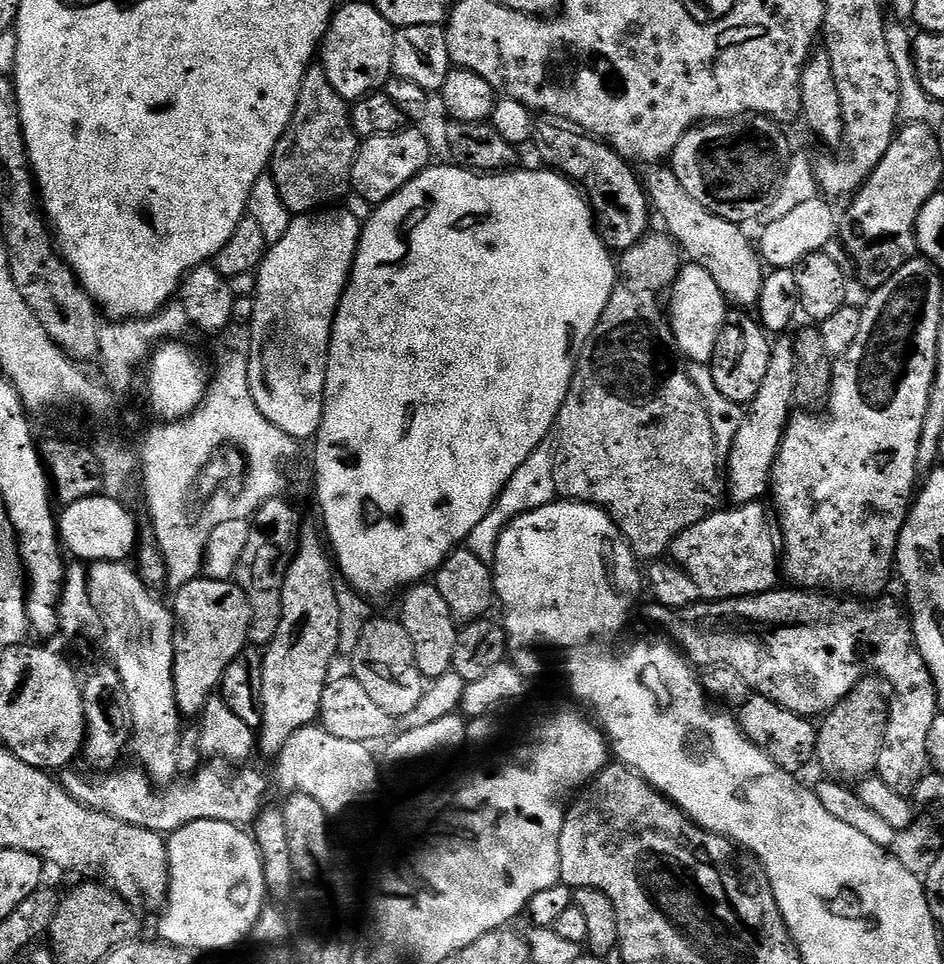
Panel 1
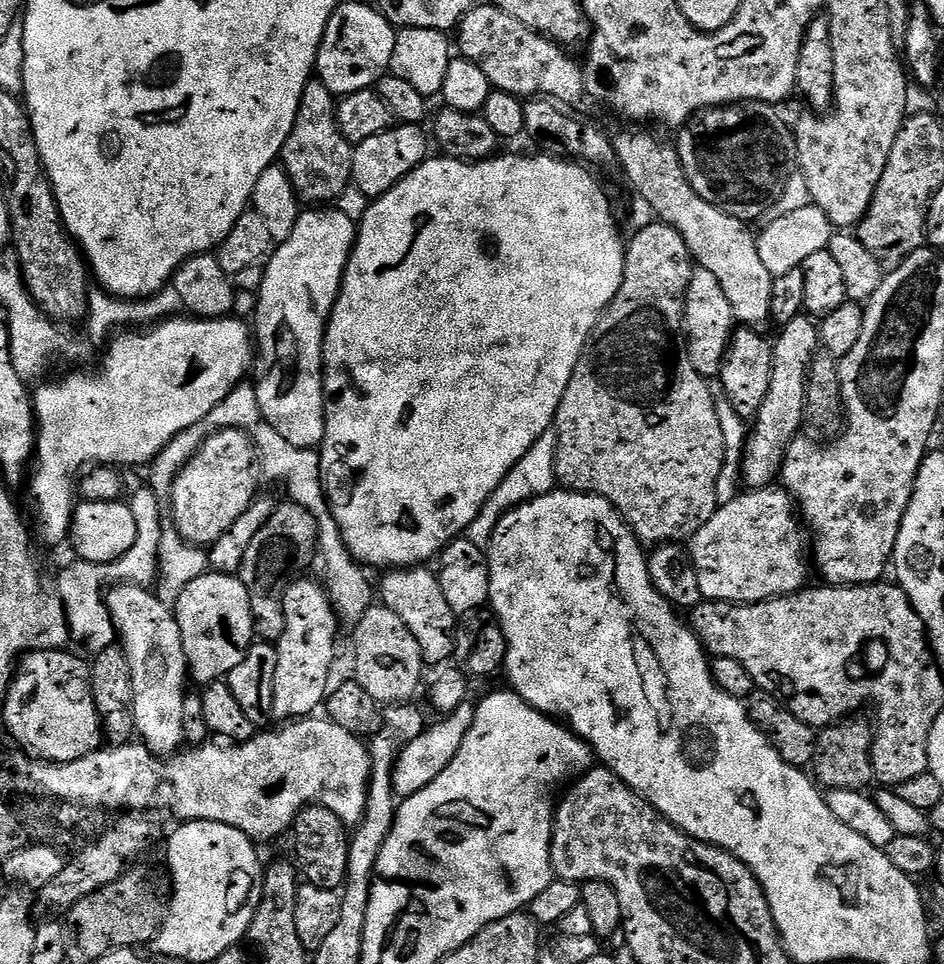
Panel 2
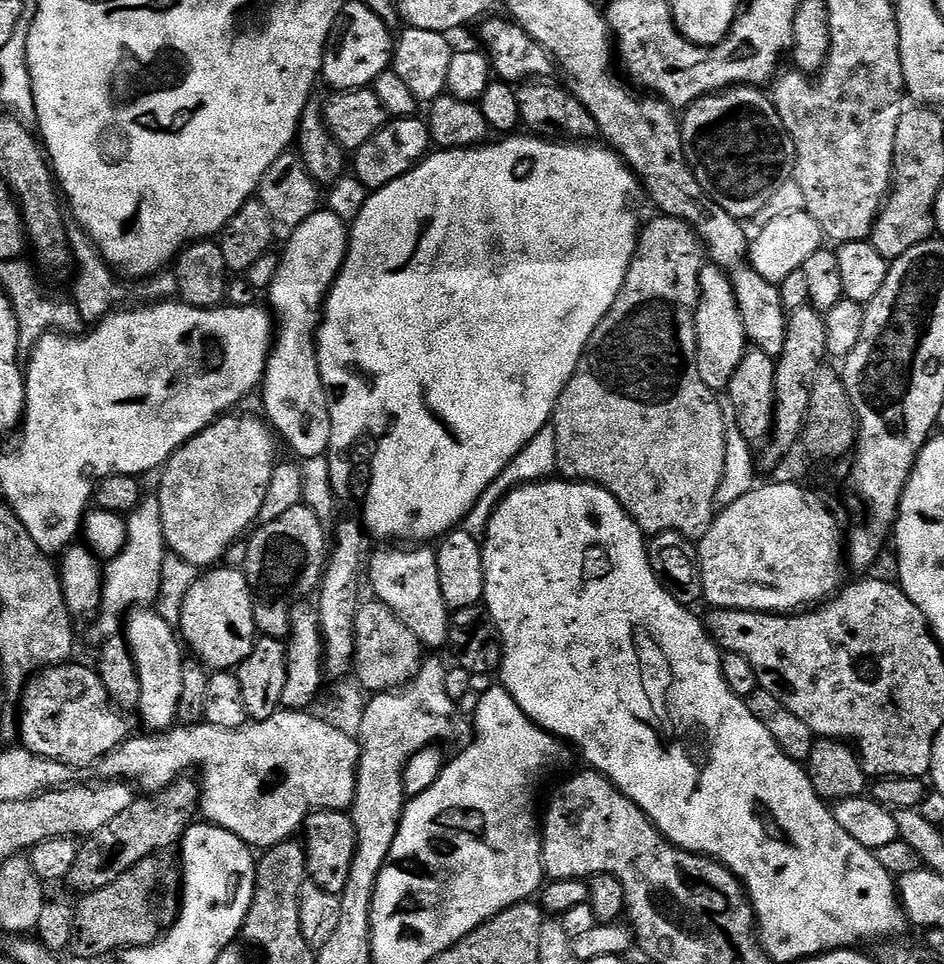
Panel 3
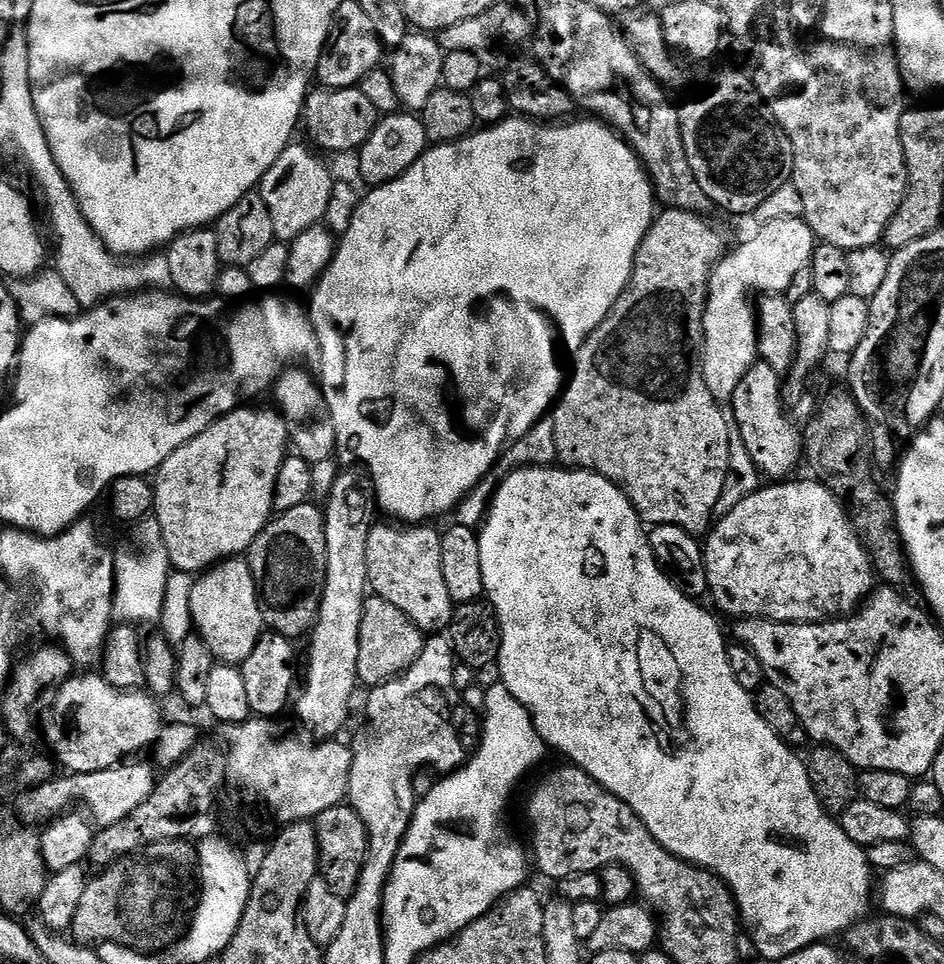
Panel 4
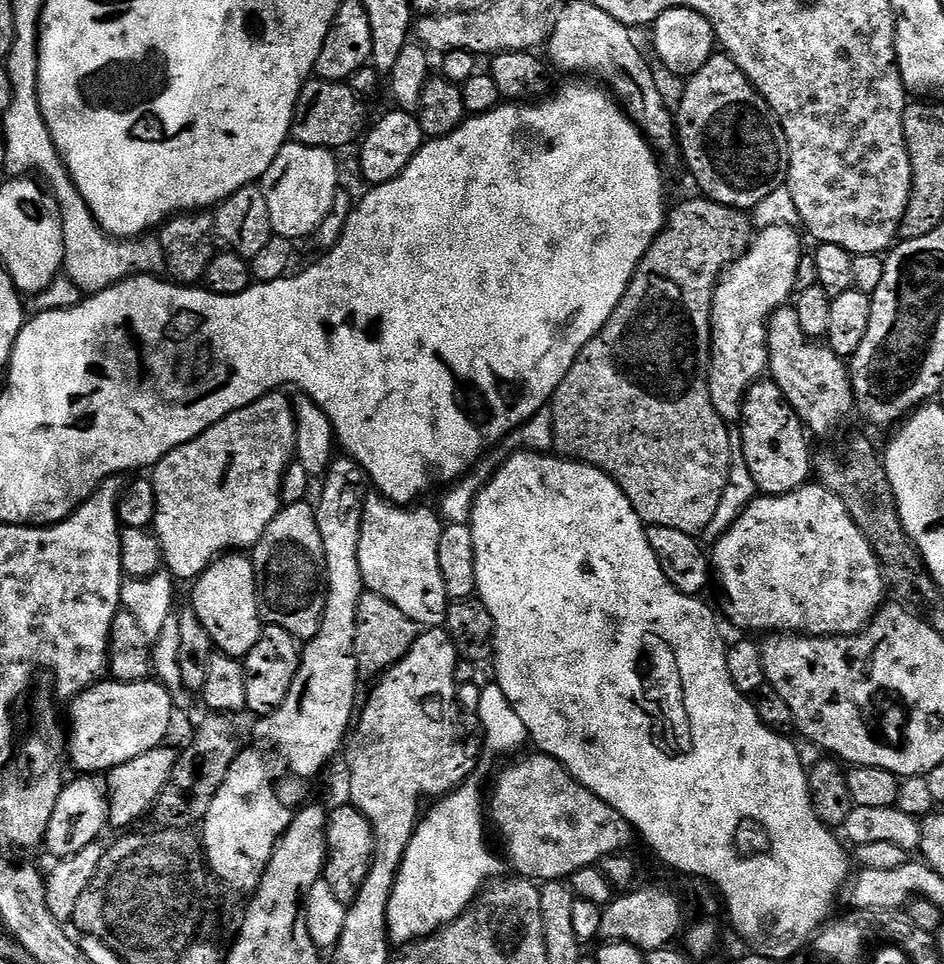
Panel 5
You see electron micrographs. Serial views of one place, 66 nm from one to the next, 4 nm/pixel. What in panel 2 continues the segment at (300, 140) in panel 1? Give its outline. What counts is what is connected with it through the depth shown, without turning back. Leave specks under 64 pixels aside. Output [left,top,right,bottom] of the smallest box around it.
[278,78,354,206]

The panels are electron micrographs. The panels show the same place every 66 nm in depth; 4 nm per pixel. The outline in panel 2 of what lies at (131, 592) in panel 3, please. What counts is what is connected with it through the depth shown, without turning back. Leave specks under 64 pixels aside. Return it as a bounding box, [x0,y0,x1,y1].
[54,486,164,660]

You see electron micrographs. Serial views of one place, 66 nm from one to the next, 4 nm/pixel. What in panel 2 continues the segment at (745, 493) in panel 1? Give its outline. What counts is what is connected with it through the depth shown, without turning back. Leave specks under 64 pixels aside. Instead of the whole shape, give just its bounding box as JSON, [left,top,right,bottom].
[740,314,820,489]

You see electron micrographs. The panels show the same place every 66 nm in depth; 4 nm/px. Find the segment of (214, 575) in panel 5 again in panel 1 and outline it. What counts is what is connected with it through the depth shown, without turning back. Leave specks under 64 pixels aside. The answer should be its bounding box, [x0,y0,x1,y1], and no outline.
[174,578,252,717]

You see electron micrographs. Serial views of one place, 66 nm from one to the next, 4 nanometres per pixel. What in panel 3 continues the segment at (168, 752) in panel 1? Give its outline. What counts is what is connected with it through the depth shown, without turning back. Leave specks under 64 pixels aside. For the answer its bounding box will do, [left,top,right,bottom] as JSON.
[126,606,186,730]

